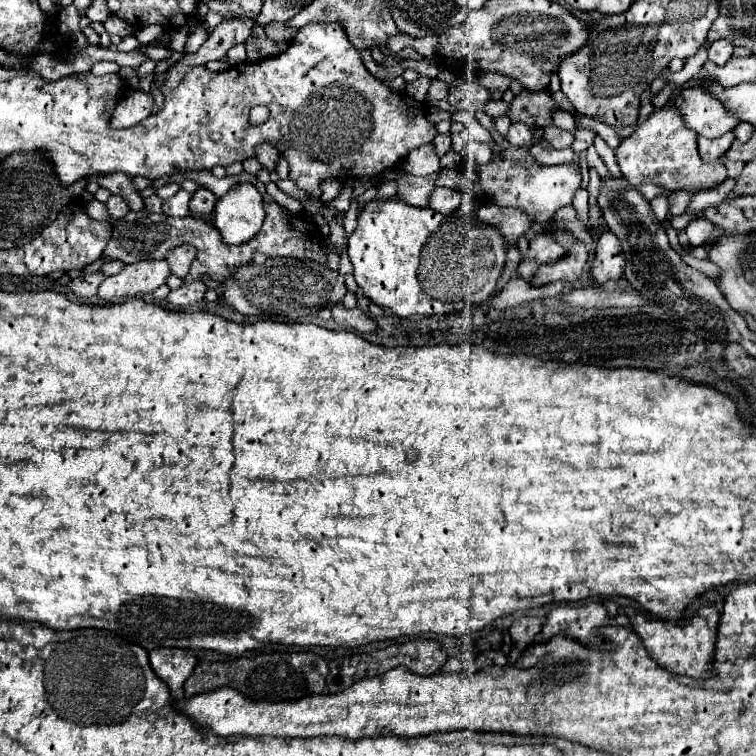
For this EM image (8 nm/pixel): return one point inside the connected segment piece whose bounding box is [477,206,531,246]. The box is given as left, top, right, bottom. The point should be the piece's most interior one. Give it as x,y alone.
512,223

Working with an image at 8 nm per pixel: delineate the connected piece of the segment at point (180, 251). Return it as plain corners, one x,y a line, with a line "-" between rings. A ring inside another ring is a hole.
191,244
177,246
175,250
171,250
171,254
167,254
165,260
169,262
171,274
175,274
175,276
179,276
179,278
185,278
185,276
189,274
191,262
195,260
195,248
193,248

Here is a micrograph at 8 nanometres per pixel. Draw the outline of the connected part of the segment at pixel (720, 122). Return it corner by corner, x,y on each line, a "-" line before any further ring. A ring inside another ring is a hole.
699,88
681,90
673,104
679,110
685,126
707,138
719,138
739,124
737,118
731,118
731,114
723,110
723,102
715,102
711,94
703,94

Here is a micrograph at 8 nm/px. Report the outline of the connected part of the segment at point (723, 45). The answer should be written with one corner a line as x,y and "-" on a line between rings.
717,40
709,48
709,60
717,66
723,66
733,56
733,44
727,40

